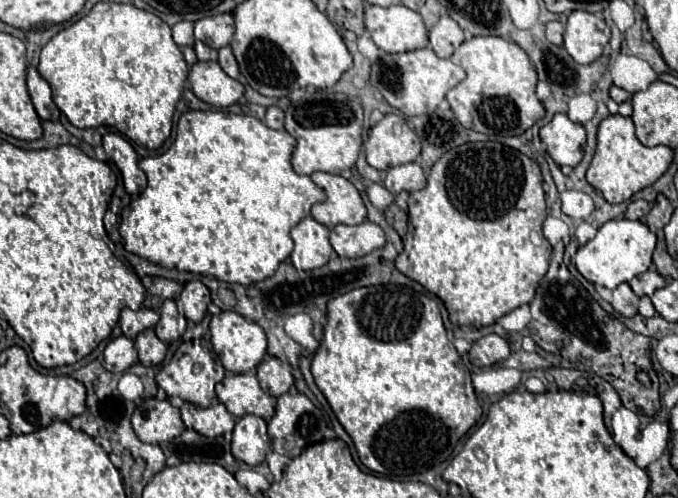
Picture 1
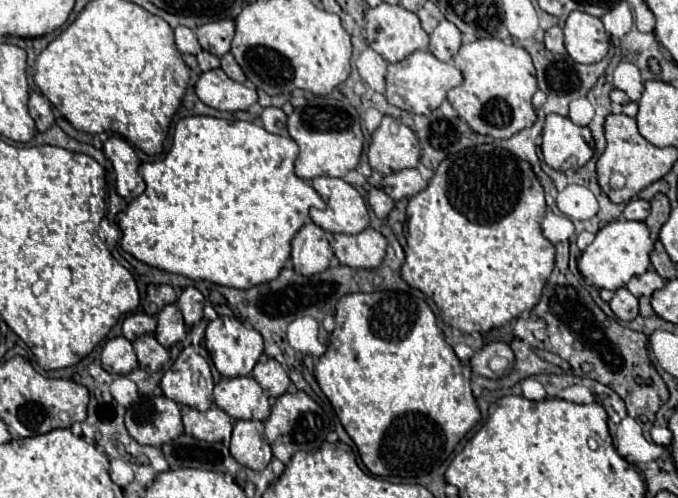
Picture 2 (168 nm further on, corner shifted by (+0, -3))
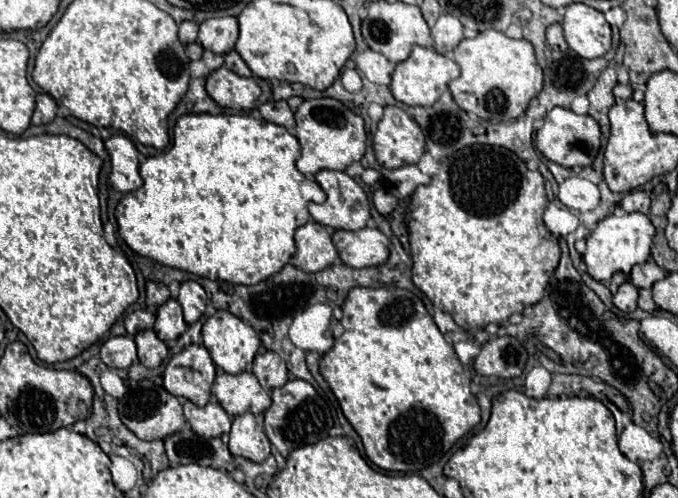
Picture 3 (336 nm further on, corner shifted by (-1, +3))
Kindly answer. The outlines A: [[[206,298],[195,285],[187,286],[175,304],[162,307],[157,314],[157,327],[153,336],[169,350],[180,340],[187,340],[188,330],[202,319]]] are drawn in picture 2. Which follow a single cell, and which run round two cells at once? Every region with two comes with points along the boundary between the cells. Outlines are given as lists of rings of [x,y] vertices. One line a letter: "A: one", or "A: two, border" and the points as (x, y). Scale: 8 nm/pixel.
A: two, border (175, 303), (181, 316), (188, 329)

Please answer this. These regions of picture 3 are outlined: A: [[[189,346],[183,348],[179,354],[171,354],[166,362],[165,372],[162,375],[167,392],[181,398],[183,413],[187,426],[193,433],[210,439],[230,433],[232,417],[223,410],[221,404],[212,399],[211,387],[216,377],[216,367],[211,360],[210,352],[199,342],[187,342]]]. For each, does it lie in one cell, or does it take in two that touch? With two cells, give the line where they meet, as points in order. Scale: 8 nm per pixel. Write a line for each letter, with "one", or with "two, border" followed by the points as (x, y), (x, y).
A: two, border (212, 399), (201, 406), (196, 405), (190, 399), (184, 398), (181, 400)

